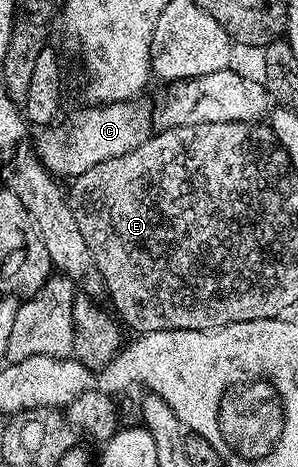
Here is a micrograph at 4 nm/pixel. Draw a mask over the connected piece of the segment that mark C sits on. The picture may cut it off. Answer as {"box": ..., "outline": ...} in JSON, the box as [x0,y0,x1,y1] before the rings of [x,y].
{"box":[34,102,150,177],"outline":[[[139,102],[105,103],[92,108],[77,123],[69,127],[53,126],[41,130],[40,140],[34,144],[35,154],[47,171],[56,177],[84,175],[86,169],[114,157],[136,151],[150,137],[148,131],[148,111],[139,107]]]}

